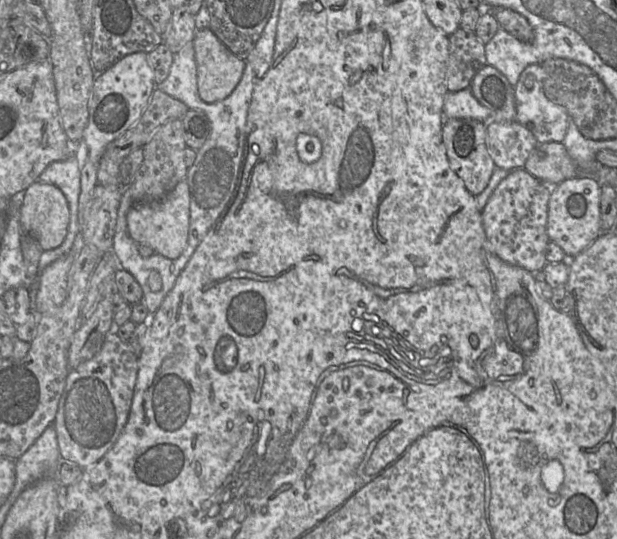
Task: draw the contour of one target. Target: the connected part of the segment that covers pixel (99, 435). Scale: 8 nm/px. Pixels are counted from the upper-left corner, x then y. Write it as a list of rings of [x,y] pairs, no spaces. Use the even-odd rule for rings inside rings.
[[[109,331],[94,357],[69,370],[53,422],[61,460],[75,462],[83,469],[98,462],[113,447],[129,418],[138,360],[132,347]]]

